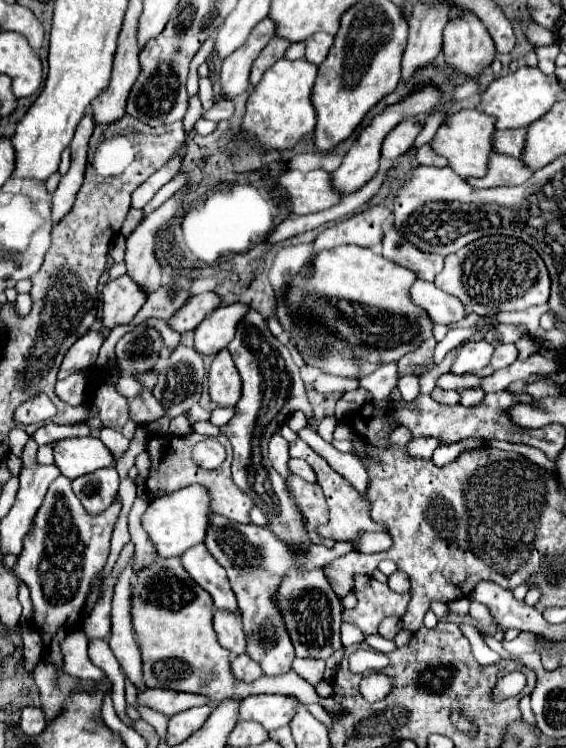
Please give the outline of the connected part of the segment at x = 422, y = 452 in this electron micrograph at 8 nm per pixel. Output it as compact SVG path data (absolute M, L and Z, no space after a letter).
M416 438L416 440L412 442L412 446L414 446L414 454L416 454L416 456L430 458L432 452L434 452L434 448L442 446L442 440L440 440L440 438Z

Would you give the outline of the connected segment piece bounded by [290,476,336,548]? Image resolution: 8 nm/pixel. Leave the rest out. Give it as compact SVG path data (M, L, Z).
M292 476L290 484L292 484L292 492L296 496L296 502L300 504L302 512L308 520L310 540L314 544L322 544L328 548L333 547L336 541L324 539L320 534L316 534L316 528L326 524L329 520L328 505L324 494L322 494L322 488L318 484L310 484L310 482L302 480L300 476Z

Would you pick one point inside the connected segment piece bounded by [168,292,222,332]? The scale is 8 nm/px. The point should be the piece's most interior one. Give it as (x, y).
(199, 306)

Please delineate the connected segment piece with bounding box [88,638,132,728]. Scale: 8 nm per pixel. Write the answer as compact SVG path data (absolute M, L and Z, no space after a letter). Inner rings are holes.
M94 638L94 640L88 640L88 654L90 654L90 660L92 664L96 664L98 668L102 668L106 672L106 676L110 678L114 690L112 690L112 702L114 702L114 710L118 714L118 718L128 726L132 728L132 720L128 718L126 714L126 700L124 700L124 674L120 672L120 664L118 660L114 658L110 646L106 640L100 640L100 638Z

